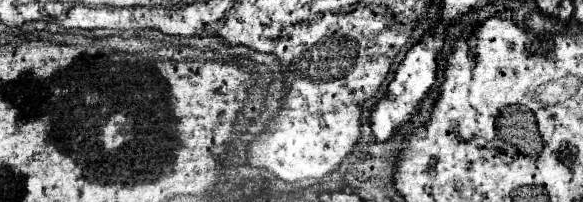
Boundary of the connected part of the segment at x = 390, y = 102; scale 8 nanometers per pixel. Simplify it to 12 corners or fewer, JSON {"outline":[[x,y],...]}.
{"outline":[[422,36],[370,112],[378,142],[436,82],[442,36]]}

